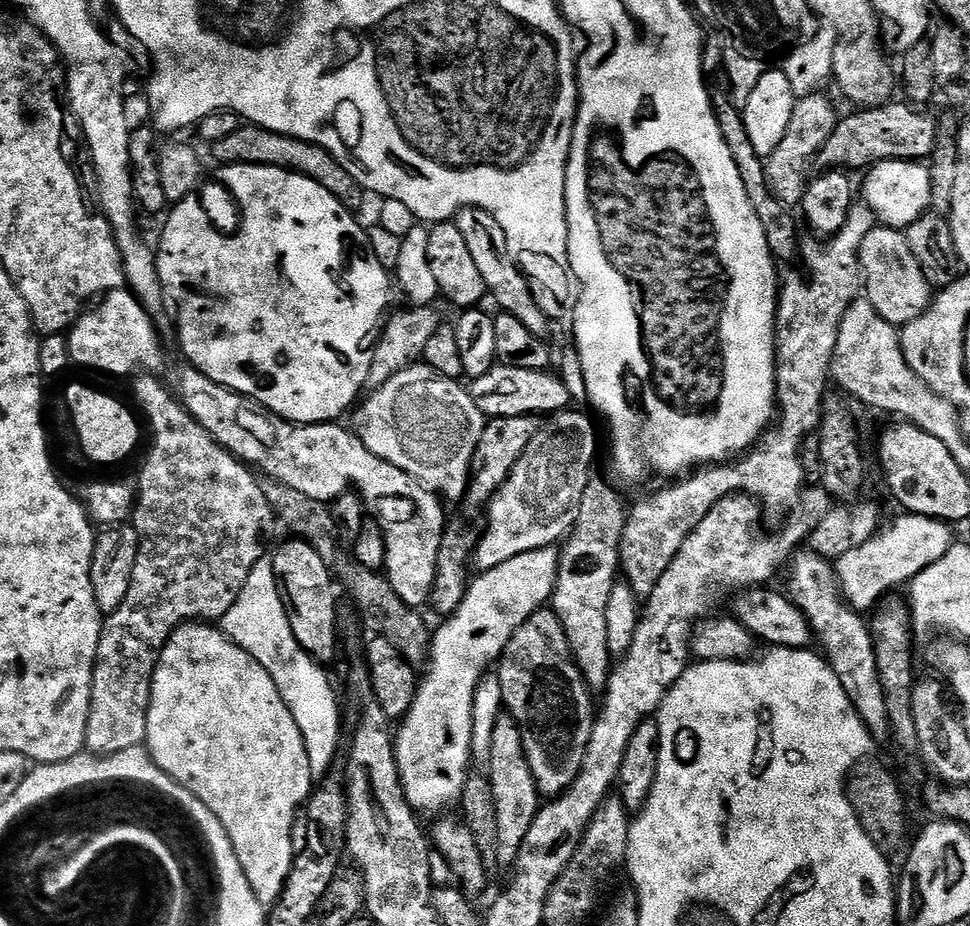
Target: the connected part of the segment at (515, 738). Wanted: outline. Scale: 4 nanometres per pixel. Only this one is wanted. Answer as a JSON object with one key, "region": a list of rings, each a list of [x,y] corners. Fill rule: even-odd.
{"region":[[[501,714],[492,724],[492,733],[488,736],[488,785],[494,794],[494,814],[498,814],[498,834],[496,835],[495,863],[505,870],[516,866],[516,859],[522,850],[530,825],[540,813],[542,797],[530,774],[530,762],[526,762],[526,750],[522,746],[522,734],[518,722],[507,714]]]}

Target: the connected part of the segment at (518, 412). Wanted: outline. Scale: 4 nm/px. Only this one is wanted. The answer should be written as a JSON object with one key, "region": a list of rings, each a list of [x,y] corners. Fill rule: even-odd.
{"region":[[[493,366],[485,376],[471,381],[472,401],[485,417],[514,418],[515,416],[543,417],[543,412],[555,414],[569,407],[570,399],[559,375],[551,371],[535,372],[521,368]]]}

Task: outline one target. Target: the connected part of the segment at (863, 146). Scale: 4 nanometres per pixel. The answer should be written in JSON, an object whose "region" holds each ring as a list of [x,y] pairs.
{"region":[[[907,102],[889,103],[887,106],[856,110],[853,116],[837,119],[834,134],[826,138],[818,157],[818,164],[824,170],[867,169],[884,160],[927,161],[934,150],[938,135],[938,120],[934,115],[927,116],[921,110]]]}

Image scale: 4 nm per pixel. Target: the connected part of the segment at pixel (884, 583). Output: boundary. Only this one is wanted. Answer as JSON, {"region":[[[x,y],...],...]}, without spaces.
{"region":[[[900,514],[892,528],[886,528],[871,536],[862,546],[842,554],[834,564],[844,599],[861,614],[871,613],[891,593],[888,592],[891,588],[899,584],[907,585],[918,574],[922,574],[922,570],[942,559],[954,543],[952,532],[948,529],[951,527],[945,521],[929,516]]]}

